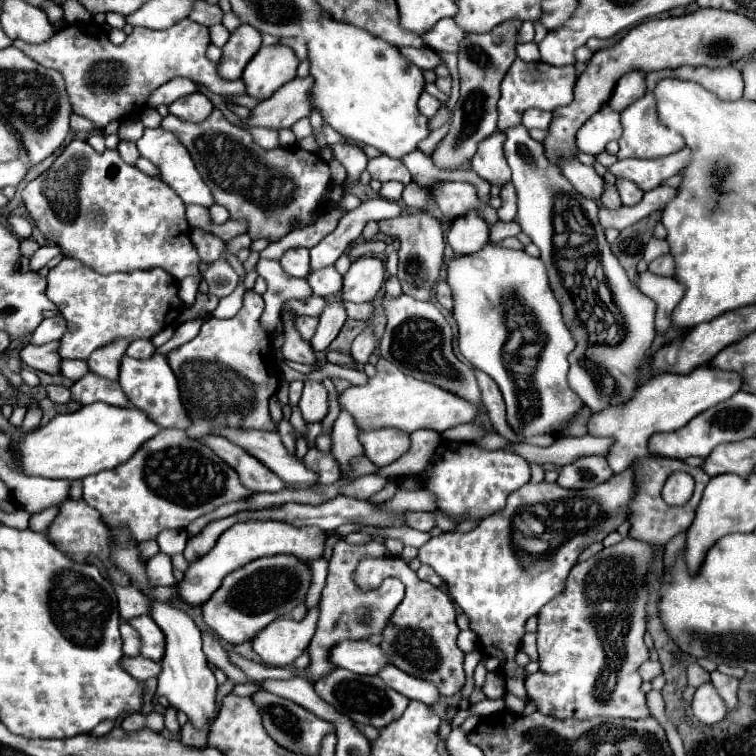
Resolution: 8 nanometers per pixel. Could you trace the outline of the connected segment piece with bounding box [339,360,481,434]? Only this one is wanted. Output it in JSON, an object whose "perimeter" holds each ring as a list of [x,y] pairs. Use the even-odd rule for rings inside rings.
{"perimeter":[[[383,360],[383,374],[381,370],[377,376],[369,378],[365,386],[349,386],[343,394],[339,394],[341,408],[347,408],[361,430],[373,430],[373,428],[385,428],[393,426],[403,432],[415,432],[419,428],[431,428],[437,432],[445,432],[457,424],[473,422],[481,406],[467,402],[455,394],[449,394],[449,390],[443,390],[429,382],[419,382],[417,378],[411,378],[403,374],[395,364]]]}

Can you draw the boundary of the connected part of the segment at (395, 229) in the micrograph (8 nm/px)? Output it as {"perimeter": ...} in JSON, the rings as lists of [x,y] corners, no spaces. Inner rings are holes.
{"perimeter":[[[415,212],[415,214],[403,214],[391,220],[379,222],[383,236],[397,238],[401,242],[399,248],[399,282],[403,288],[403,294],[417,298],[417,300],[431,300],[435,282],[443,270],[443,258],[445,258],[445,240],[441,232],[439,220],[431,212]]]}

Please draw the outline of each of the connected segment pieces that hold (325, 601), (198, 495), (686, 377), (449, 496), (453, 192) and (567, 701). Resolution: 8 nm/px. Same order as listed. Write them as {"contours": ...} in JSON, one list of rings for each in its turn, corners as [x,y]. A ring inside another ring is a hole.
{"contours":[[[[375,539],[363,545],[347,544],[345,540],[339,540],[335,544],[333,556],[329,560],[327,584],[323,588],[321,602],[319,602],[317,632],[315,632],[315,636],[313,636],[313,640],[307,648],[309,658],[311,658],[309,668],[307,668],[307,680],[311,680],[311,684],[315,684],[323,674],[337,668],[337,666],[331,666],[331,660],[329,660],[329,652],[331,652],[331,646],[335,646],[335,642],[365,640],[373,634],[381,634],[387,628],[387,622],[391,620],[391,614],[395,612],[395,608],[399,606],[399,602],[405,596],[403,582],[399,582],[397,578],[387,578],[379,588],[361,592],[359,586],[355,586],[355,582],[353,582],[353,574],[355,574],[355,568],[359,564],[359,560],[363,557],[382,557],[388,553],[389,551],[384,544]],[[361,612],[365,616],[361,616]]],[[[161,430],[155,438],[147,440],[127,462],[113,470],[101,470],[99,474],[91,474],[83,480],[83,498],[89,506],[101,512],[101,518],[111,526],[127,526],[133,532],[137,542],[157,538],[159,532],[169,528],[187,528],[195,518],[213,512],[217,506],[247,500],[253,496],[253,490],[247,490],[239,482],[239,474],[227,466],[209,446],[203,446],[199,440],[193,440],[185,434],[185,430]]],[[[709,364],[699,366],[691,374],[657,374],[647,384],[639,386],[635,396],[621,406],[609,406],[603,412],[597,412],[589,420],[589,434],[593,436],[611,436],[615,444],[607,456],[607,462],[615,474],[629,468],[637,458],[653,456],[647,450],[647,440],[655,432],[673,432],[683,428],[691,418],[717,406],[719,402],[729,400],[741,390],[743,378],[739,372],[717,370]]],[[[441,440],[433,456],[429,458],[427,468],[421,472],[423,486],[435,494],[437,510],[445,512],[453,522],[481,522],[481,518],[497,514],[499,510],[503,510],[507,496],[527,484],[529,478],[531,474],[527,460],[507,448],[485,450],[483,446],[477,446],[473,442],[447,440]]],[[[471,182],[441,184],[435,188],[435,200],[447,218],[477,212],[489,226],[493,226],[499,220],[497,212],[477,198],[477,188]]],[[[625,538],[621,540],[619,544],[611,546],[611,548],[603,548],[599,554],[595,554],[593,558],[585,560],[585,562],[577,562],[573,568],[571,568],[571,574],[567,578],[567,586],[563,590],[563,594],[559,594],[557,598],[553,598],[551,602],[547,602],[541,612],[539,612],[539,626],[537,626],[537,632],[539,632],[539,662],[541,662],[541,668],[537,674],[533,676],[527,676],[525,680],[525,688],[527,688],[527,694],[529,698],[537,704],[537,710],[541,714],[547,714],[547,716],[553,716],[553,718],[599,718],[599,716],[605,716],[605,718],[631,718],[631,720],[639,720],[639,718],[647,718],[651,716],[649,708],[647,708],[647,698],[645,698],[645,692],[641,692],[641,676],[639,676],[639,666],[649,658],[649,650],[643,642],[643,634],[645,634],[645,602],[647,602],[647,594],[649,594],[649,586],[647,586],[647,564],[653,556],[653,548],[645,542],[639,542],[639,540],[633,540],[633,538]]]]}

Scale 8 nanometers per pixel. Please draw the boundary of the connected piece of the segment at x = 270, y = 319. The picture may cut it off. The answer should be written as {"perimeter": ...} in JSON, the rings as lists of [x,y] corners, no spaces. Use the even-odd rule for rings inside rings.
{"perimeter":[[[261,258],[257,262],[257,274],[263,276],[267,280],[269,290],[263,294],[265,300],[265,312],[261,316],[261,326],[272,336],[276,336],[282,332],[282,323],[280,319],[281,306],[283,302],[297,298],[297,300],[305,300],[309,298],[313,292],[307,286],[307,280],[299,280],[299,278],[291,278],[289,274],[283,272],[283,268],[279,266],[279,262],[275,260],[265,260]]]}

